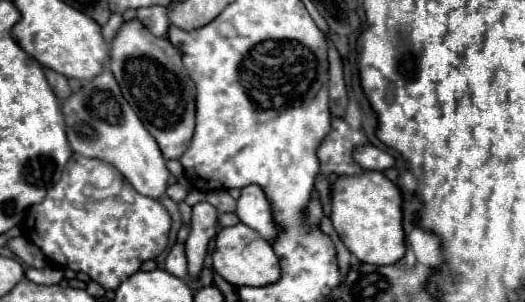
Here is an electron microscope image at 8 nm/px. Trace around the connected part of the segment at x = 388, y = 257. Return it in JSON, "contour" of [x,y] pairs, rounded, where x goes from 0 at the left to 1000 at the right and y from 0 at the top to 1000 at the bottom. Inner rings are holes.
{"contour":[[[690,566],[686,579],[655,579],[632,606],[632,705],[636,765],[651,805],[690,871],[747,877],[770,851],[766,765],[766,652],[758,619],[724,566]]]}

